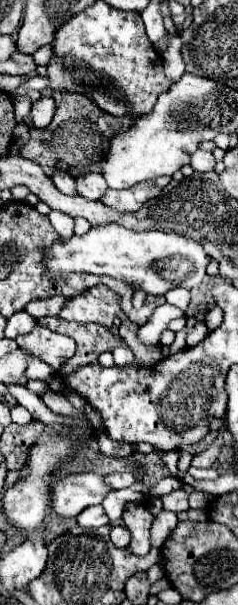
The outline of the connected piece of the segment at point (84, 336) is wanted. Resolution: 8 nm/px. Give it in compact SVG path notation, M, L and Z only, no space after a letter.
M39 318L37 324L53 330L53 332L73 336L73 340L77 342L75 356L69 362L65 362L63 368L59 370L61 376L73 372L77 366L93 364L93 362L97 362L99 354L111 352L113 348L125 344L119 338L115 338L109 328L99 326L99 324L77 324L77 322L65 322L61 318Z

